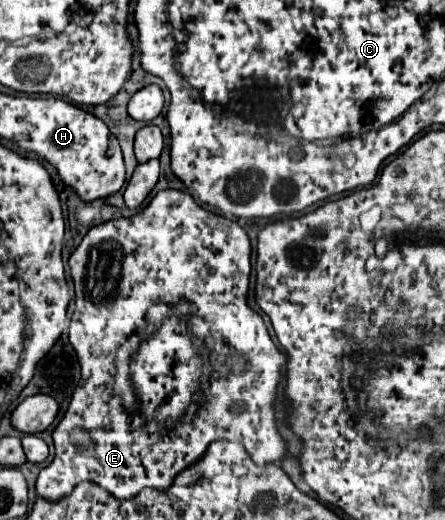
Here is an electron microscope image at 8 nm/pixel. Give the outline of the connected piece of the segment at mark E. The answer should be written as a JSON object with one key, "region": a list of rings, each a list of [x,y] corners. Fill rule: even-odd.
{"region":[[[162,190],[162,192],[158,192],[158,194],[156,194],[156,196],[154,196],[154,198],[152,198],[152,202],[150,202],[150,204],[148,204],[148,206],[146,206],[146,208],[144,208],[144,210],[142,210],[142,212],[140,212],[140,214],[136,214],[136,216],[132,216],[132,218],[120,218],[120,220],[110,220],[110,222],[104,222],[104,224],[98,224],[98,226],[94,226],[94,228],[92,228],[92,230],[90,230],[90,232],[88,232],[88,234],[86,234],[86,236],[84,236],[84,240],[82,240],[82,242],[80,242],[80,246],[78,246],[78,248],[76,248],[76,250],[74,250],[74,252],[72,252],[72,256],[70,256],[70,260],[68,260],[68,270],[70,270],[70,276],[72,276],[72,280],[74,280],[74,286],[76,286],[76,310],[74,310],[74,314],[72,314],[72,322],[70,322],[70,344],[72,344],[72,346],[74,346],[74,350],[76,350],[76,354],[78,354],[78,360],[80,360],[80,366],[82,366],[82,378],[80,378],[80,386],[78,386],[78,388],[76,388],[76,390],[74,390],[74,394],[72,394],[72,400],[70,400],[70,406],[68,406],[68,412],[66,412],[66,416],[64,416],[64,418],[62,418],[62,422],[60,422],[60,424],[58,424],[58,426],[56,426],[56,430],[54,430],[54,434],[52,434],[52,438],[54,438],[54,446],[56,446],[56,456],[54,456],[54,460],[52,460],[52,462],[50,462],[50,464],[48,464],[48,466],[46,466],[46,468],[42,468],[42,472],[40,472],[40,476],[38,476],[38,482],[36,482],[36,492],[38,492],[38,496],[44,496],[44,498],[48,498],[48,500],[60,500],[60,498],[64,498],[64,496],[66,496],[66,494],[68,494],[68,492],[70,492],[70,490],[74,490],[74,486],[76,486],[76,484],[80,484],[80,482],[84,482],[84,480],[88,480],[88,482],[96,482],[96,484],[98,484],[98,486],[102,486],[102,488],[106,488],[106,490],[108,490],[108,492],[110,492],[110,494],[112,494],[112,496],[116,496],[116,498],[120,498],[120,500],[128,500],[128,498],[134,498],[134,496],[136,496],[136,494],[138,494],[138,492],[140,492],[140,490],[142,490],[142,488],[170,488],[170,486],[172,486],[172,482],[174,482],[174,478],[176,478],[176,474],[178,474],[178,472],[180,472],[180,470],[184,470],[184,468],[188,468],[188,466],[190,466],[190,464],[194,464],[194,460],[198,460],[198,458],[200,458],[200,456],[202,456],[202,454],[204,454],[204,452],[206,452],[206,448],[208,448],[208,444],[210,444],[210,442],[214,442],[214,440],[220,440],[220,438],[226,438],[226,440],[238,440],[238,442],[242,442],[242,444],[244,444],[244,448],[246,448],[246,452],[250,452],[250,456],[252,456],[252,458],[254,458],[254,462],[256,462],[256,464],[260,464],[260,466],[266,466],[266,464],[278,464],[278,462],[280,462],[280,460],[282,460],[282,456],[284,456],[284,454],[286,454],[286,442],[284,442],[284,440],[282,440],[282,436],[280,436],[280,434],[278,434],[278,430],[276,430],[276,418],[274,418],[274,396],[276,396],[276,388],[278,388],[278,380],[280,380],[280,368],[282,368],[282,366],[284,366],[284,352],[282,352],[282,350],[278,350],[278,346],[276,346],[276,344],[274,344],[274,342],[272,342],[272,338],[270,338],[270,336],[268,336],[268,330],[266,330],[266,326],[264,326],[264,320],[262,320],[262,318],[260,318],[260,316],[258,316],[258,314],[256,314],[256,312],[254,312],[254,310],[250,310],[250,306],[248,306],[248,304],[246,304],[246,292],[248,292],[248,282],[250,282],[250,240],[248,240],[248,236],[246,236],[246,232],[244,232],[244,230],[242,230],[242,228],[240,228],[240,226],[238,226],[238,224],[236,224],[236,222],[232,222],[232,220],[228,220],[228,218],[224,218],[224,216],[216,216],[216,214],[212,214],[212,212],[208,212],[208,210],[204,210],[204,208],[200,208],[200,206],[198,206],[198,204],[196,204],[196,202],[194,202],[194,198],[192,198],[192,196],[190,196],[190,194],[186,194],[186,192],[182,192],[182,190]],[[184,300],[186,300],[186,302],[188,302],[188,304],[190,304],[190,306],[192,306],[192,312],[194,312],[194,314],[196,314],[196,316],[204,316],[204,318],[206,318],[206,320],[208,320],[208,324],[210,324],[210,334],[208,334],[208,338],[206,338],[206,342],[204,342],[204,344],[206,344],[206,348],[208,348],[208,352],[210,352],[210,364],[212,364],[212,370],[214,370],[214,374],[212,374],[212,376],[210,376],[210,388],[208,388],[208,394],[202,394],[202,392],[200,392],[200,388],[198,388],[198,382],[196,382],[196,380],[198,380],[198,376],[200,376],[200,368],[202,368],[202,350],[204,350],[204,348],[202,348],[202,346],[200,346],[200,348],[196,348],[196,346],[194,346],[194,344],[192,344],[192,340],[190,340],[190,332],[188,332],[188,330],[186,330],[186,328],[174,328],[174,318],[168,318],[168,320],[166,320],[166,322],[164,322],[164,326],[162,326],[162,328],[160,328],[160,330],[158,330],[158,332],[156,332],[156,334],[154,334],[154,338],[150,338],[150,340],[144,340],[144,342],[142,342],[142,346],[140,346],[140,352],[138,352],[138,354],[136,354],[136,356],[132,356],[132,360],[130,360],[130,372],[132,372],[132,382],[134,382],[134,388],[136,388],[136,394],[138,394],[138,396],[140,396],[140,408],[142,408],[142,414],[132,414],[132,412],[130,412],[130,410],[126,410],[126,406],[124,406],[124,404],[122,404],[122,398],[120,398],[120,396],[118,396],[118,394],[114,394],[114,376],[116,376],[116,366],[114,366],[114,360],[116,360],[116,350],[118,350],[118,348],[120,348],[120,346],[122,346],[122,344],[124,344],[124,342],[126,342],[126,340],[128,340],[128,338],[130,338],[130,336],[132,336],[132,334],[138,334],[138,332],[140,332],[140,330],[144,330],[144,328],[146,328],[146,322],[144,322],[144,318],[146,318],[146,312],[148,312],[148,308],[150,308],[150,306],[152,306],[152,304],[158,304],[158,302],[164,302],[164,304],[178,304],[178,302],[184,302]]]}

